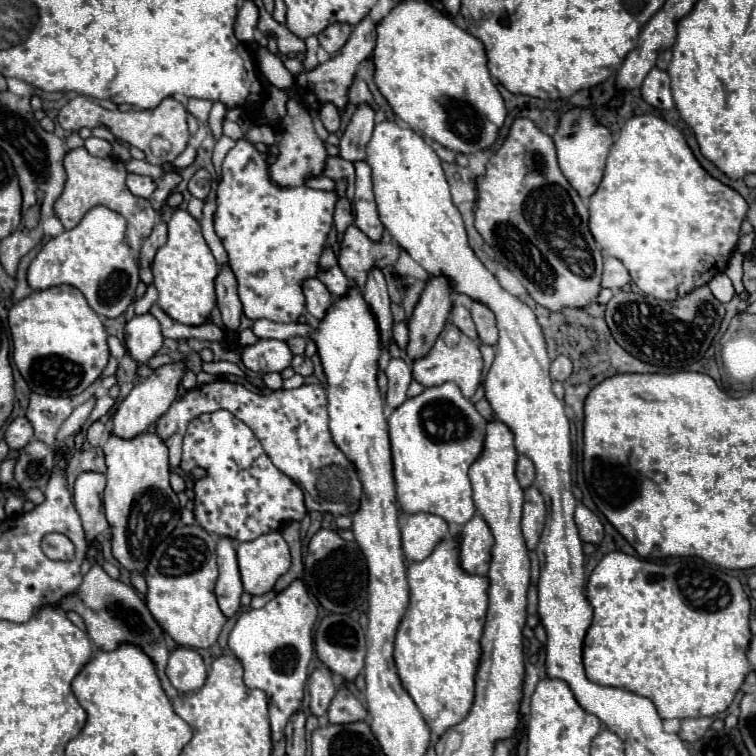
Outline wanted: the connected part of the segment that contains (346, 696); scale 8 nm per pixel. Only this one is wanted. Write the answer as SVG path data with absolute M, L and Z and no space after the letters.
M341 687L329 705L329 723L355 723L369 717L365 705L347 689Z

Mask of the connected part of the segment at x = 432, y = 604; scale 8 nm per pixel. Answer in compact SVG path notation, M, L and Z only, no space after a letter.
M457 535L445 537L433 553L407 569L411 601L395 637L395 665L435 737L461 723L475 699L475 673L481 659L481 635L487 615L489 577L467 573L459 561Z

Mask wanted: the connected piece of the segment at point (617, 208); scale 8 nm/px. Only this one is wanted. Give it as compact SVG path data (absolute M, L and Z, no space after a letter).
M637 115L623 125L607 157L603 181L589 197L589 229L597 245L627 267L633 283L645 295L665 301L675 301L725 271L745 213L745 199L713 179L693 157L683 135L655 115Z

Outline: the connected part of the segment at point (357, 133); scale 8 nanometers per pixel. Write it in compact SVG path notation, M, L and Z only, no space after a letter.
M367 103L357 107L347 129L343 131L343 137L339 139L339 157L353 163L365 159L365 147L375 127L373 117L375 117L375 111Z

